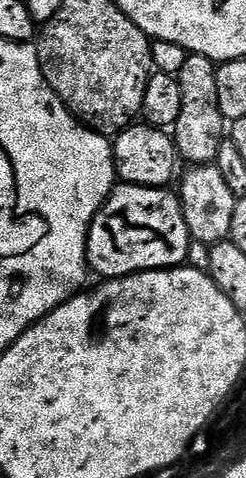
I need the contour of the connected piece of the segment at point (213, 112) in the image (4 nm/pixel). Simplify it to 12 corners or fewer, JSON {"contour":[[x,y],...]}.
{"contour":[[189,54],[175,76],[183,109],[171,127],[182,163],[216,163],[227,120],[218,63]]}

